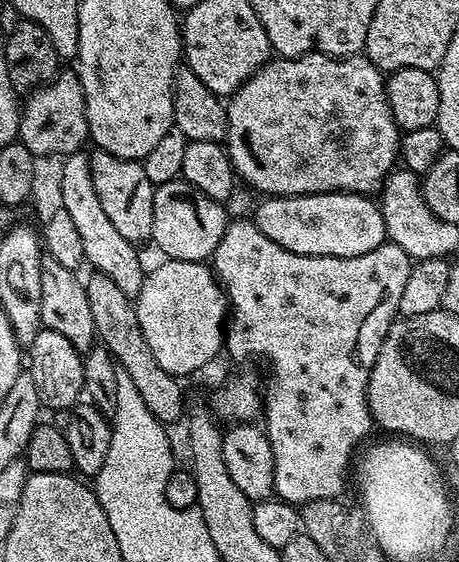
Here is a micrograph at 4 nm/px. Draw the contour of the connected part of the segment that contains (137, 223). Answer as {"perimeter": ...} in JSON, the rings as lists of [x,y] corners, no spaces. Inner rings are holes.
{"perimeter":[[[98,149],[92,150],[90,157],[93,189],[97,189],[97,198],[101,200],[109,222],[116,227],[117,233],[121,233],[121,237],[125,237],[125,241],[136,245],[142,245],[143,242],[146,244],[153,233],[155,187],[149,181],[149,177],[145,177],[142,162],[113,157],[113,153],[105,153]]]}

